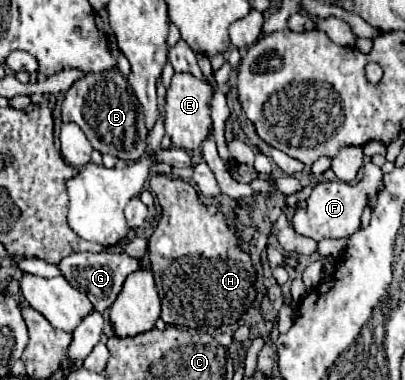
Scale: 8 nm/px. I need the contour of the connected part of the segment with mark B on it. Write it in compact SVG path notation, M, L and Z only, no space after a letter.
M118 70L86 74L68 92L62 104L62 120L76 122L92 146L102 154L114 154L120 160L138 160L146 152L146 126L142 108L132 86Z

